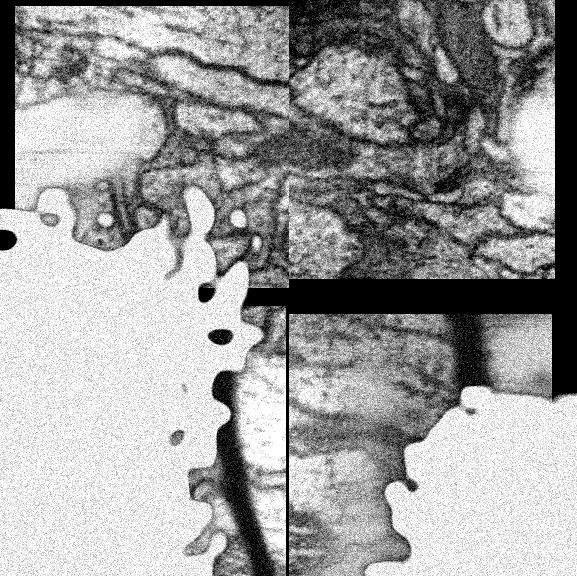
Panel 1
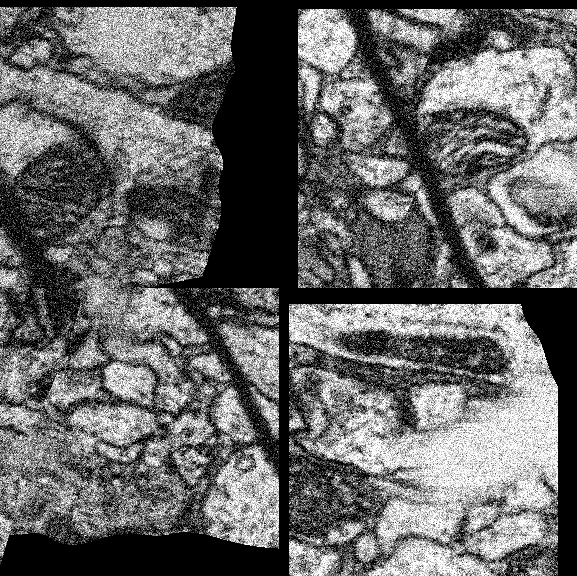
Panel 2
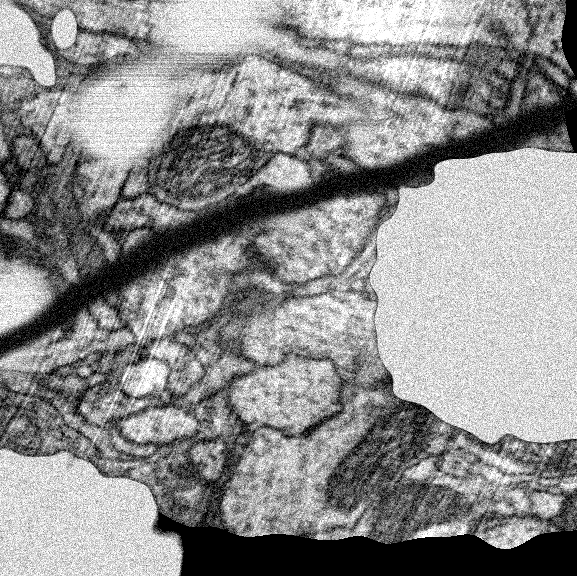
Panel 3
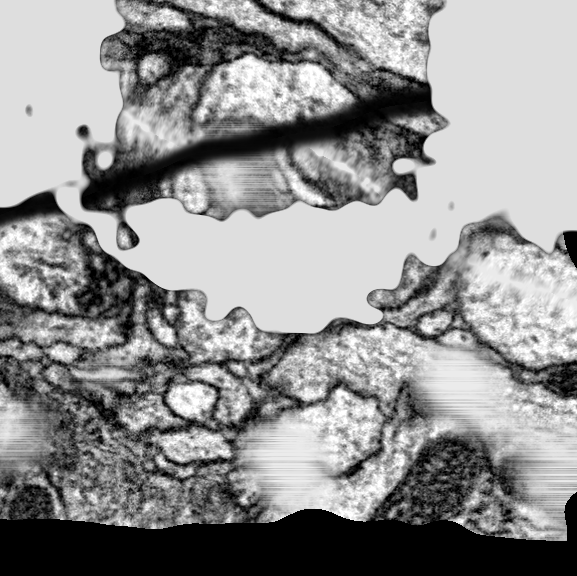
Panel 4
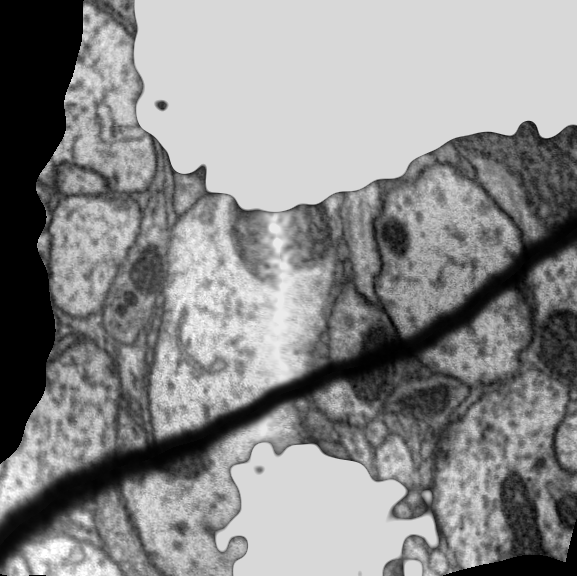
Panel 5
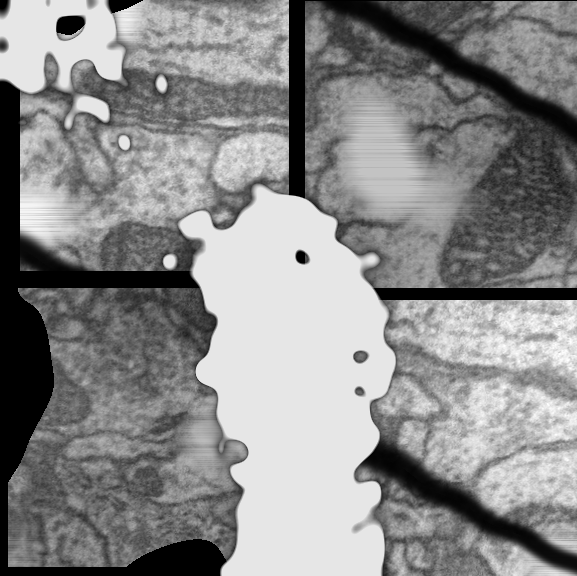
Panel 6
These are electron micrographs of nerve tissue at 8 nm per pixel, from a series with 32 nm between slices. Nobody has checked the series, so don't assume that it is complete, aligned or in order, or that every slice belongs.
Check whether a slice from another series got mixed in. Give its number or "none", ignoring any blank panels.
5

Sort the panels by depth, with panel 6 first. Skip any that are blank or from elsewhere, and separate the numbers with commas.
6, 2, 1, 4, 3

